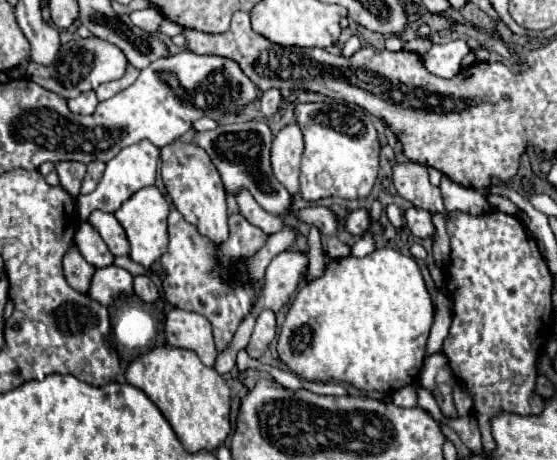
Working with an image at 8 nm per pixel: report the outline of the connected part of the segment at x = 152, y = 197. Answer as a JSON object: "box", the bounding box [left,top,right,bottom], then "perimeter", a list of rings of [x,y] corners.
{"box":[115,186,169,268],"perimeter":[[[147,186],[147,188],[137,190],[115,212],[115,218],[121,222],[121,226],[127,232],[127,238],[129,238],[129,244],[131,244],[129,258],[133,262],[149,268],[167,250],[167,214],[169,214],[169,202],[165,200],[165,196],[159,192],[157,186]]]}

